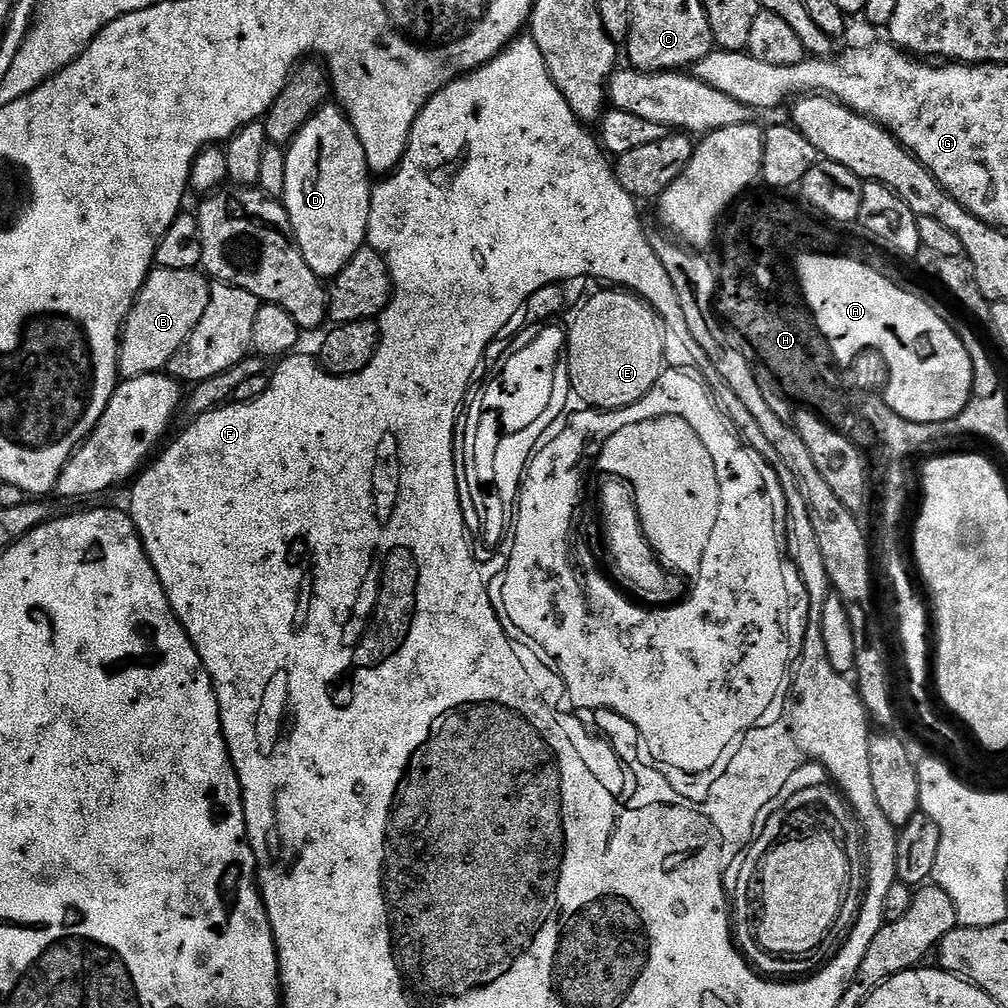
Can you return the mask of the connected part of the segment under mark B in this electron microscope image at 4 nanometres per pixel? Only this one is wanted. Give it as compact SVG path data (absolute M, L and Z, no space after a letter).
M153 267L132 303L130 314L124 319L124 330L120 334L121 377L163 373L178 346L190 338L194 326L198 326L198 321L202 319L202 313L210 302L211 289L209 277L203 271Z

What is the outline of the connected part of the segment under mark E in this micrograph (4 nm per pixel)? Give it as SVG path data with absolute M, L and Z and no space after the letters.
M616 294L598 296L578 318L572 336L572 378L578 392L590 402L617 410L643 405L646 394L653 391L662 367L661 357L652 356L652 352L659 353L666 342L666 337L660 336L659 319L657 313L650 314L639 301Z

